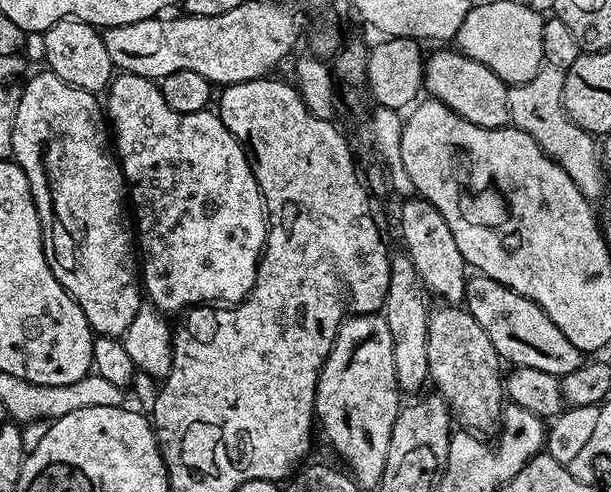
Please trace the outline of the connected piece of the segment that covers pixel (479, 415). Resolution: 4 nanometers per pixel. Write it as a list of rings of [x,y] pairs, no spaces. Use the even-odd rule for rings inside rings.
[[[442,304],[431,309],[428,320],[429,381],[463,431],[490,436],[502,425],[504,363],[484,328],[461,305]],[[503,398],[503,402],[502,402]],[[491,433],[491,434],[490,434]]]

